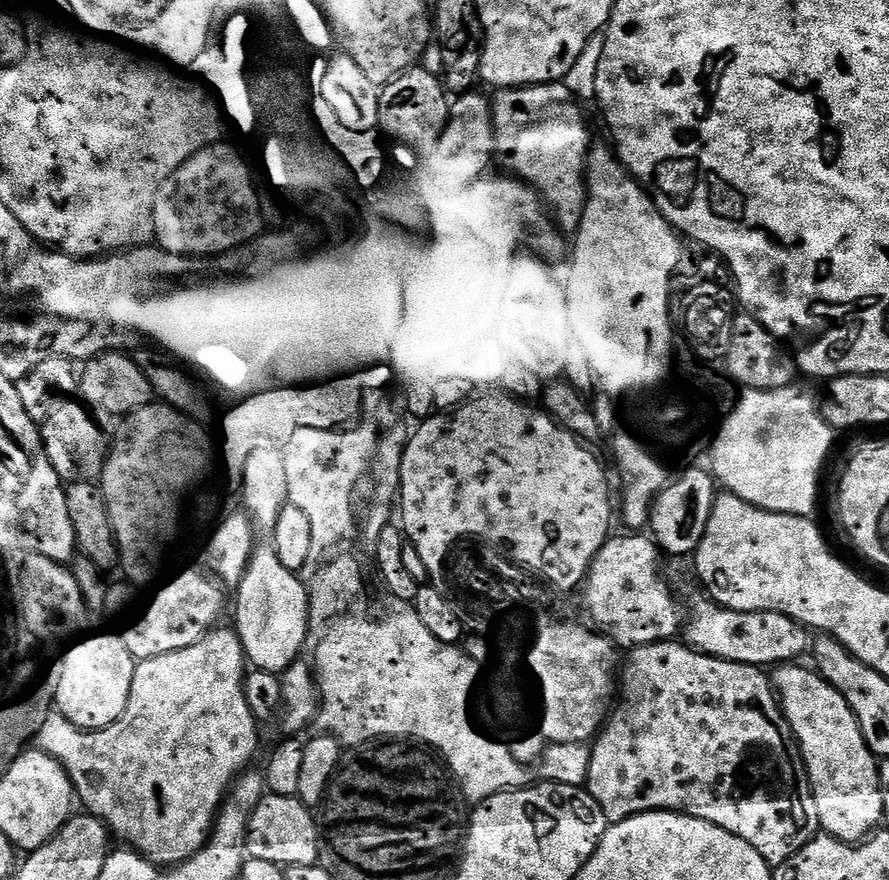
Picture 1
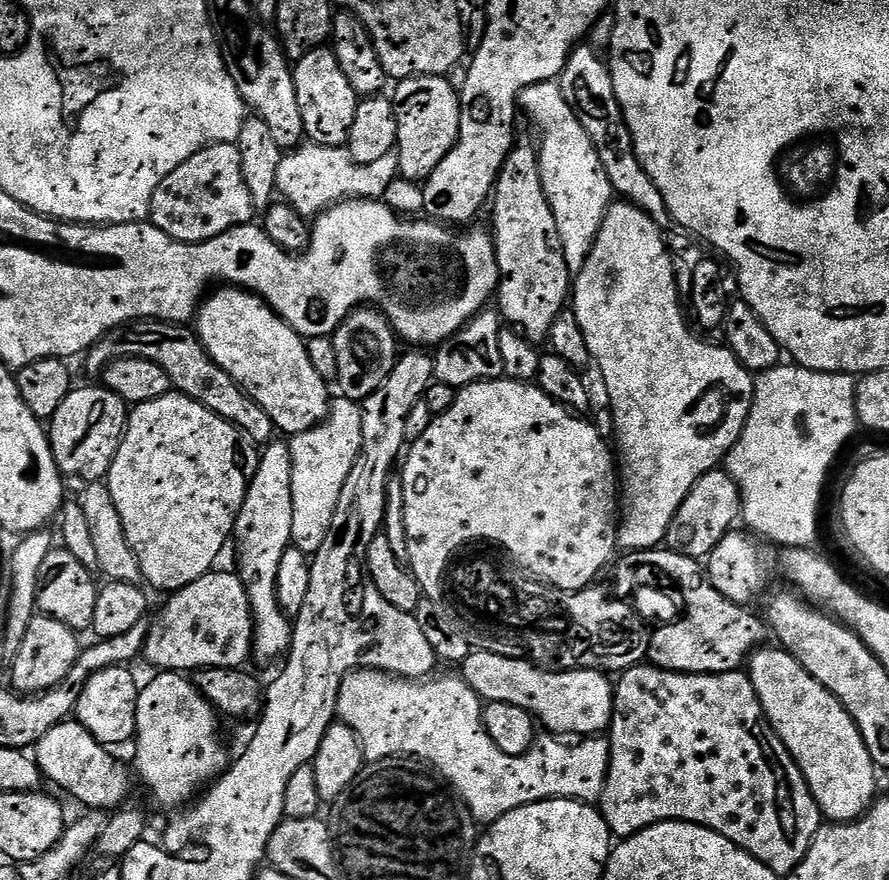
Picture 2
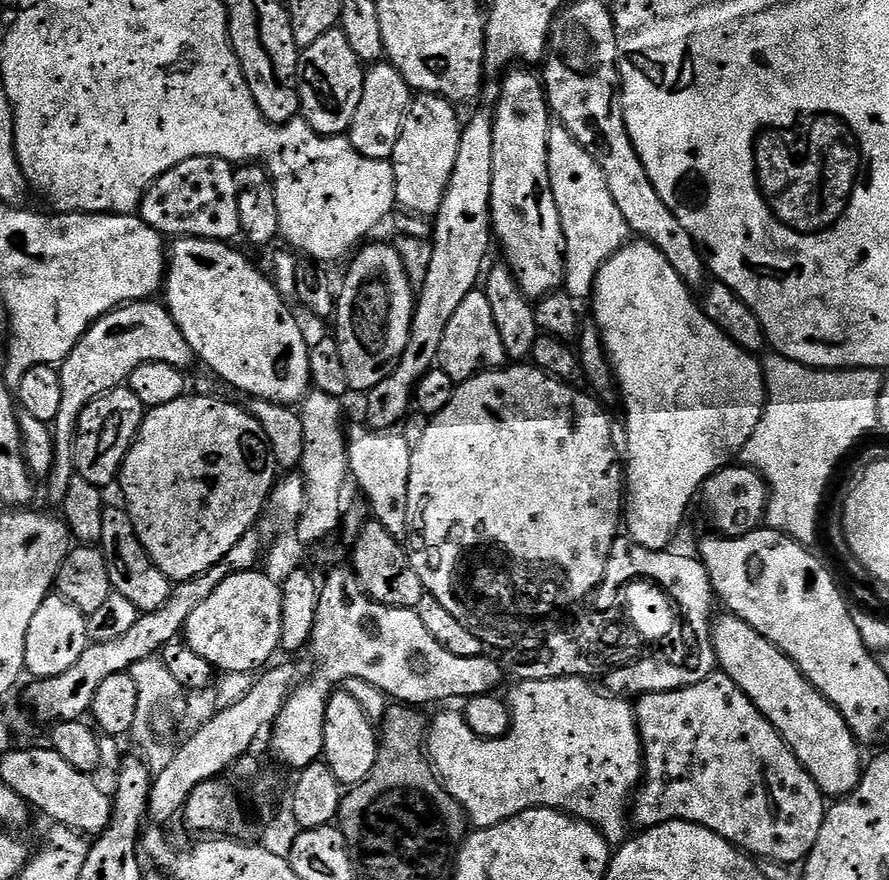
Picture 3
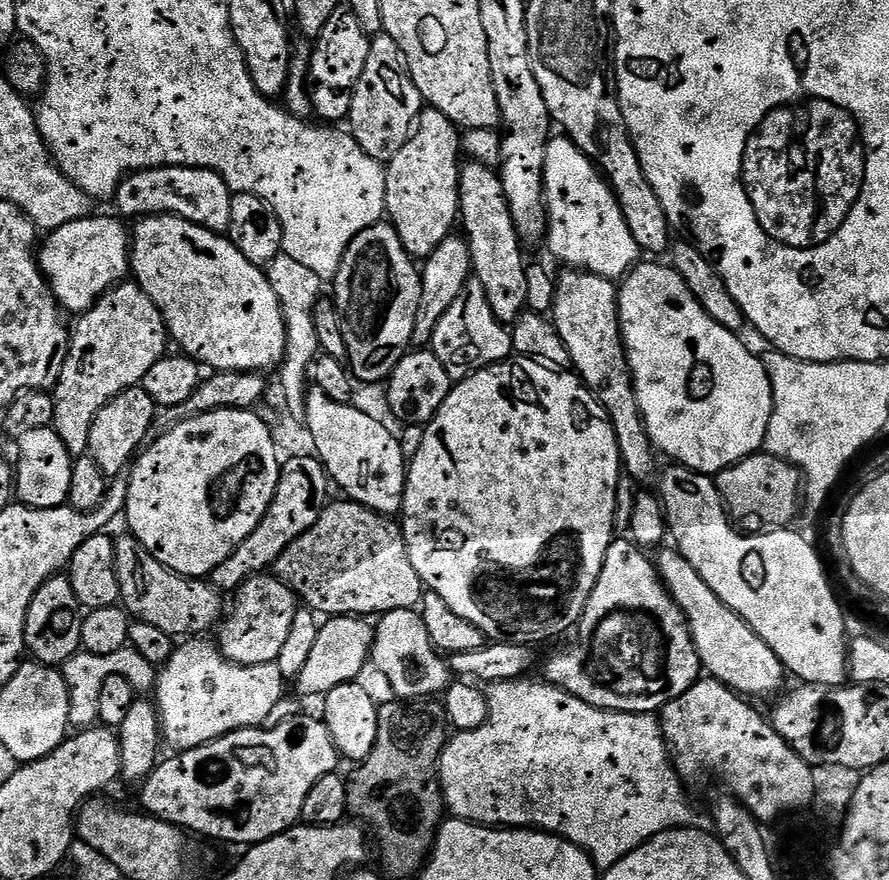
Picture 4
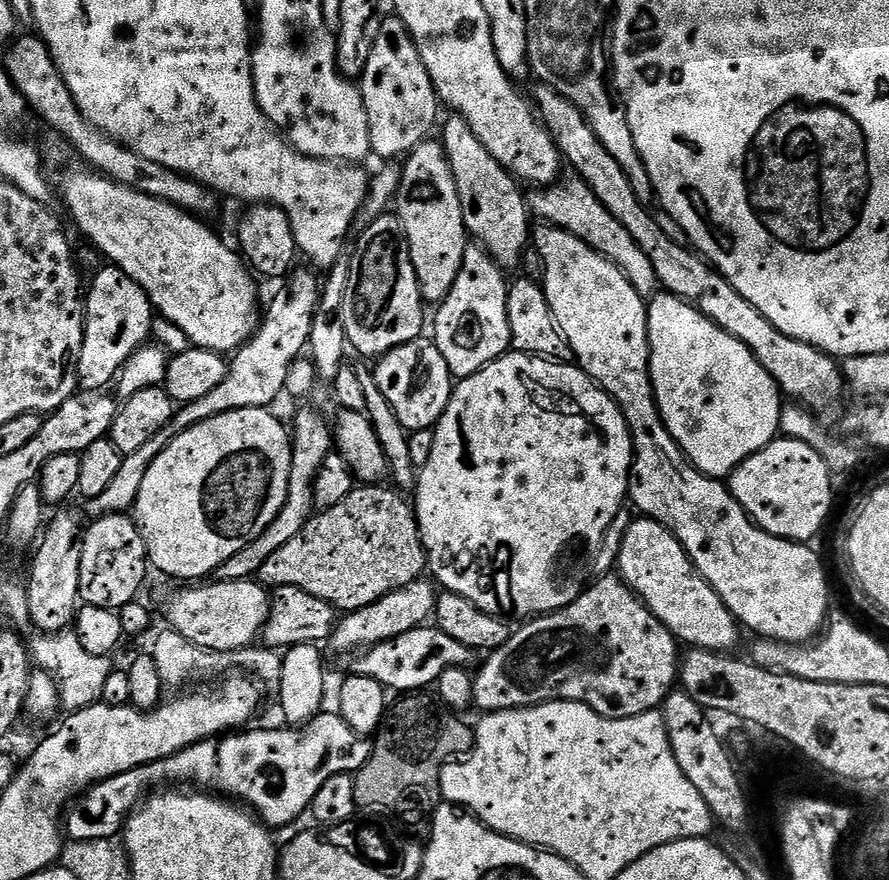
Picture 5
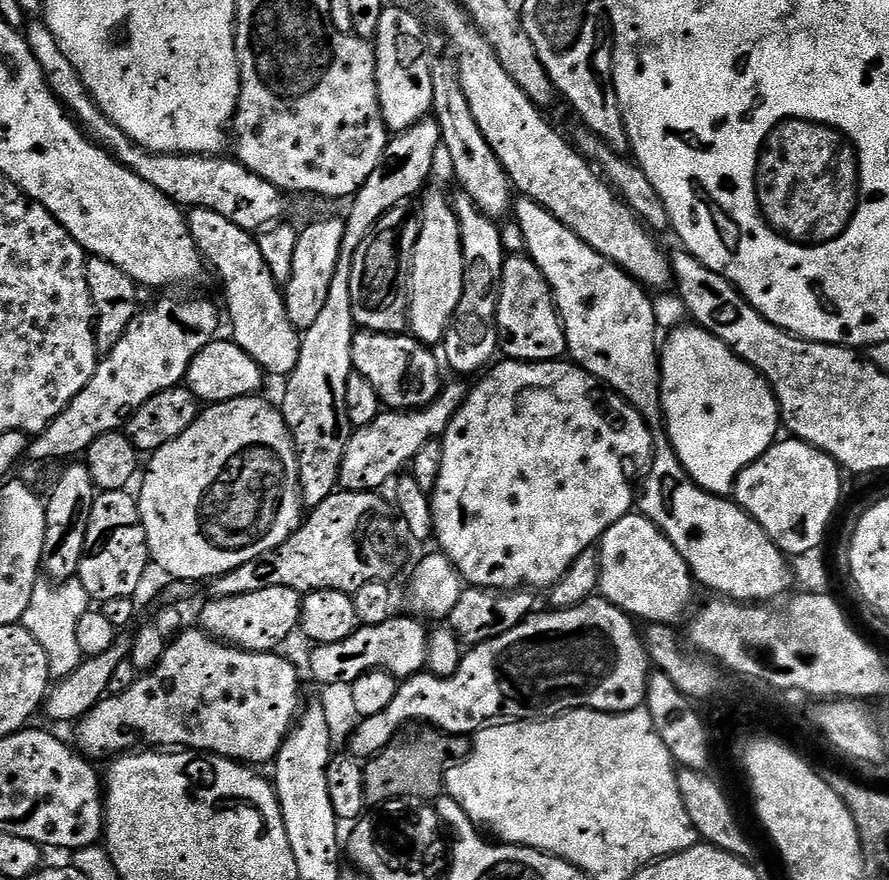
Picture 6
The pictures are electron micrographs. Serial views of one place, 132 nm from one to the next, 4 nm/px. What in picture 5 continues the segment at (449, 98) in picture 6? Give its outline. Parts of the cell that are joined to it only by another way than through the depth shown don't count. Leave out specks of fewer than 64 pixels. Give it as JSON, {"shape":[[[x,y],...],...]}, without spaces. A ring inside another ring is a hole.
{"shape":[[[449,115],[444,124],[444,153],[450,162],[454,182],[458,186],[458,198],[462,202],[464,228],[475,243],[482,245],[494,258],[499,268],[519,269],[524,249],[530,244],[530,204],[520,193],[521,185],[515,176],[503,168],[482,146],[474,130],[461,116]]]}

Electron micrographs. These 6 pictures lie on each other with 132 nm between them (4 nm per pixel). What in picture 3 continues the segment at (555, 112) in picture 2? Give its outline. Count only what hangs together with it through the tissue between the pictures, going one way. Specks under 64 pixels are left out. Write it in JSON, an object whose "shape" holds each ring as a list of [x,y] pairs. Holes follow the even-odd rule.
{"shape":[[[553,123],[548,139],[548,169],[550,170],[550,186],[554,190],[554,202],[558,202],[558,218],[562,218],[562,234],[564,235],[564,286],[566,291],[577,302],[587,301],[592,289],[596,286],[596,275],[601,266],[622,247],[629,243],[630,233],[626,226],[626,218],[614,203],[610,194],[610,186],[606,186],[606,178],[602,178],[602,170],[594,158],[564,129],[564,125]]]}

